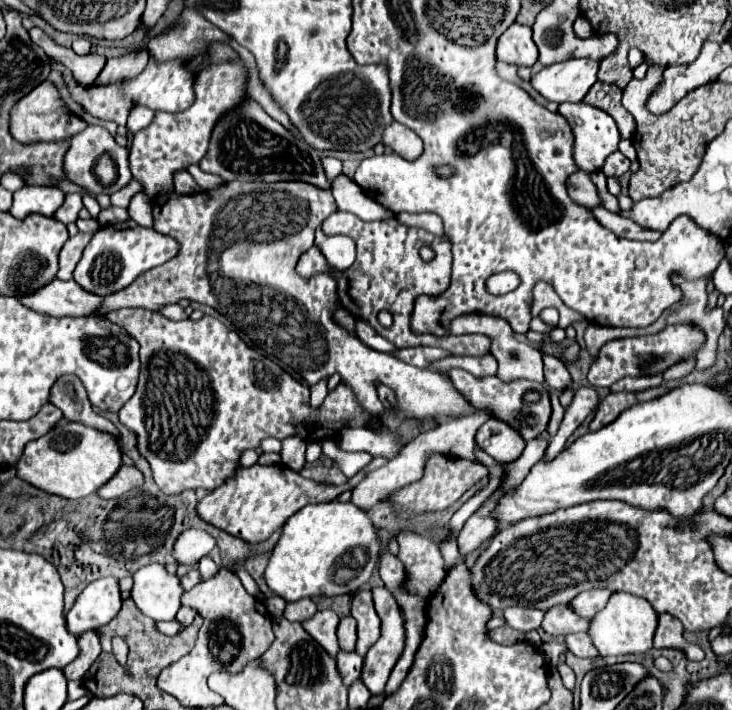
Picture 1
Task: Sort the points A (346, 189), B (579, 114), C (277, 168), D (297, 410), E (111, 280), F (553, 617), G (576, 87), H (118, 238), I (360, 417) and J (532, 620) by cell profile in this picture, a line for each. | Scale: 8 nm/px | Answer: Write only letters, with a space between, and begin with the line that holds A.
A
B
C
D I
E H
F
G
J

